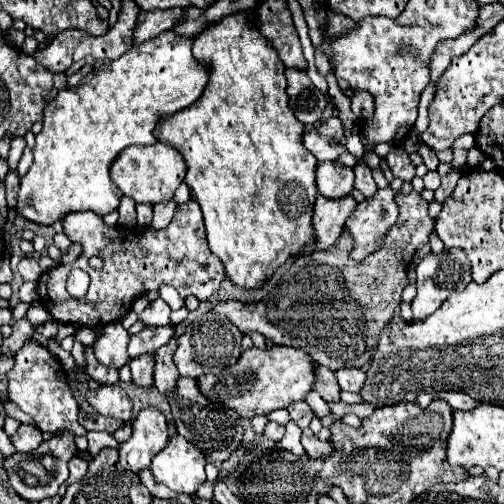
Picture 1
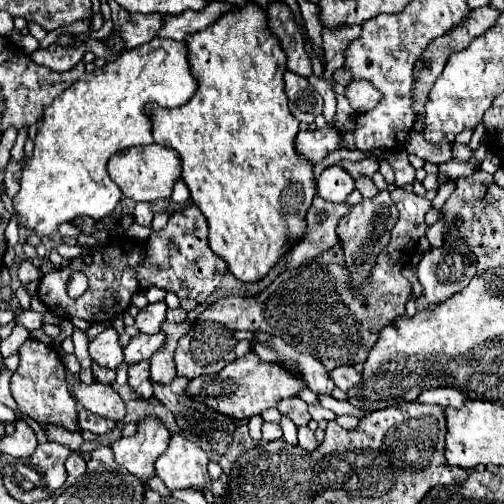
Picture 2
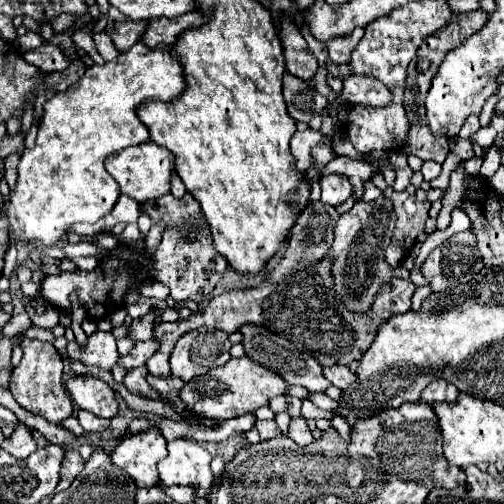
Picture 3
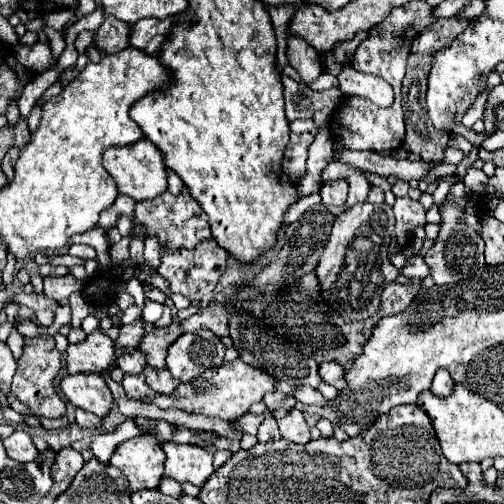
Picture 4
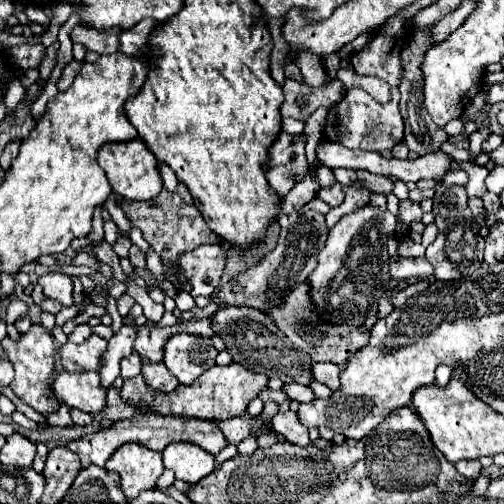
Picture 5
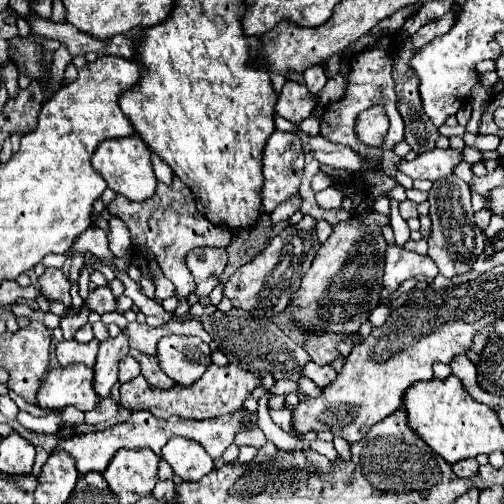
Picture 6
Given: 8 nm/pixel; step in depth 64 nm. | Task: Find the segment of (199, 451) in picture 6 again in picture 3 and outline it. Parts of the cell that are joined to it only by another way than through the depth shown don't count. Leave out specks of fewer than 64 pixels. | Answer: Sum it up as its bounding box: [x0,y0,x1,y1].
[158,438,214,490]

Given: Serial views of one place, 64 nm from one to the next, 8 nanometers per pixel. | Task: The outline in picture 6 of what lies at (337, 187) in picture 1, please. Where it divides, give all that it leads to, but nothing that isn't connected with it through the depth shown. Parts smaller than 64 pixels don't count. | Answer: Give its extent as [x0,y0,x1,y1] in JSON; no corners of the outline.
[316,186,342,210]

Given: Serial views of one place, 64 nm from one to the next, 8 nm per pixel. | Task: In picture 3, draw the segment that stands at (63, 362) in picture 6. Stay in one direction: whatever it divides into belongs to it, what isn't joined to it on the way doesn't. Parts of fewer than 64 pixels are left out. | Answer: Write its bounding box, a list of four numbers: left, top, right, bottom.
[68,330,118,370]

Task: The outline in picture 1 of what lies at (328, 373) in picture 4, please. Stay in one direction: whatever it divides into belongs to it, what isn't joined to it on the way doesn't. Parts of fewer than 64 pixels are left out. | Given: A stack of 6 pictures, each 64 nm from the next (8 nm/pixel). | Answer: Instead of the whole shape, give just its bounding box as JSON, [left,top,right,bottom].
[334,368,366,392]

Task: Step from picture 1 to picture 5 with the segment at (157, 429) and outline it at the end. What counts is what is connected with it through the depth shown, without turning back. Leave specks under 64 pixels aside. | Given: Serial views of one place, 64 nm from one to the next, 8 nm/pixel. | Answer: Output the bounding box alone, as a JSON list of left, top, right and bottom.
[104,444,164,502]

